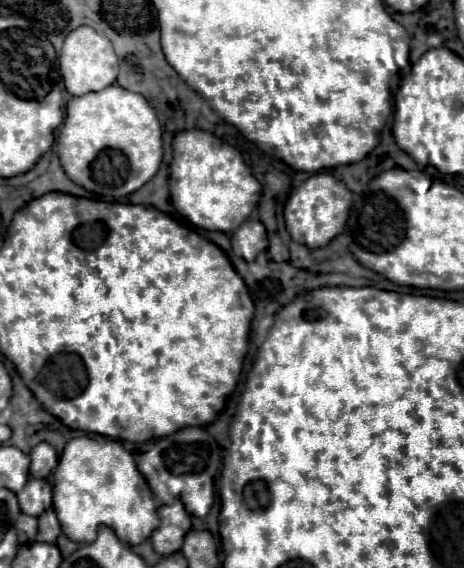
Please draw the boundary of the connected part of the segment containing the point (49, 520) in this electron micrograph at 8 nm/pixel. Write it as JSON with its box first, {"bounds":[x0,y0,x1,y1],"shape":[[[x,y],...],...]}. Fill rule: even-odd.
{"bounds":[36,510,60,544],"shape":[[[46,510],[40,518],[38,518],[38,536],[36,540],[38,542],[50,542],[54,544],[56,538],[60,536],[60,524],[58,524],[58,518],[54,514],[54,510]]]}

